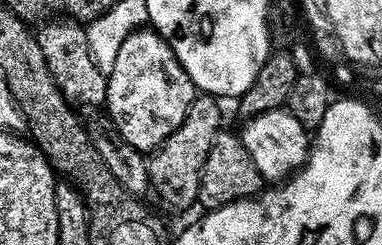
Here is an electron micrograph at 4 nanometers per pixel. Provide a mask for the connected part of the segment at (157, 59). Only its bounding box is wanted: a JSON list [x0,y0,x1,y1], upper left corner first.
[105,26,196,154]

